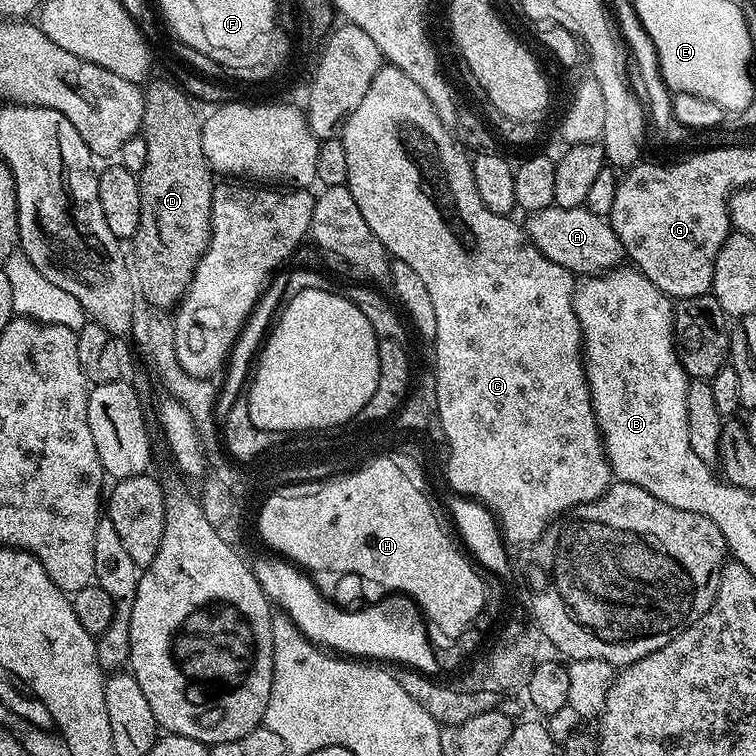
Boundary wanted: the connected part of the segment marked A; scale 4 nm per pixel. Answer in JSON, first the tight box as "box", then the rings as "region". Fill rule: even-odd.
{"box":[526,208,626,278],"region":[[[557,208],[538,210],[527,217],[526,231],[528,237],[546,254],[552,262],[568,269],[573,274],[587,278],[613,268],[621,267],[626,253],[618,234],[614,234],[611,224],[602,216],[596,216],[583,208]]]}

